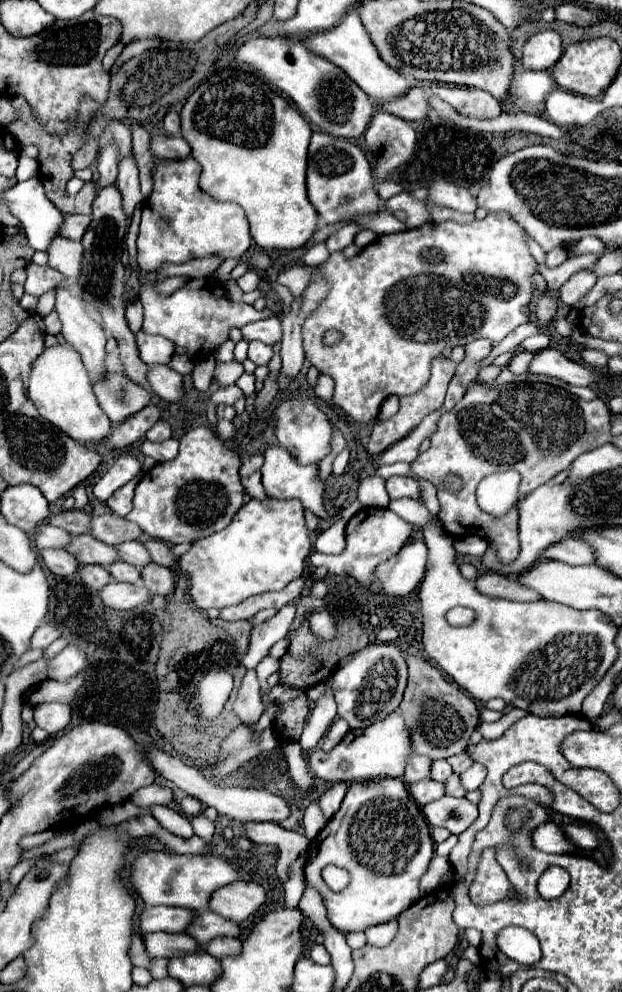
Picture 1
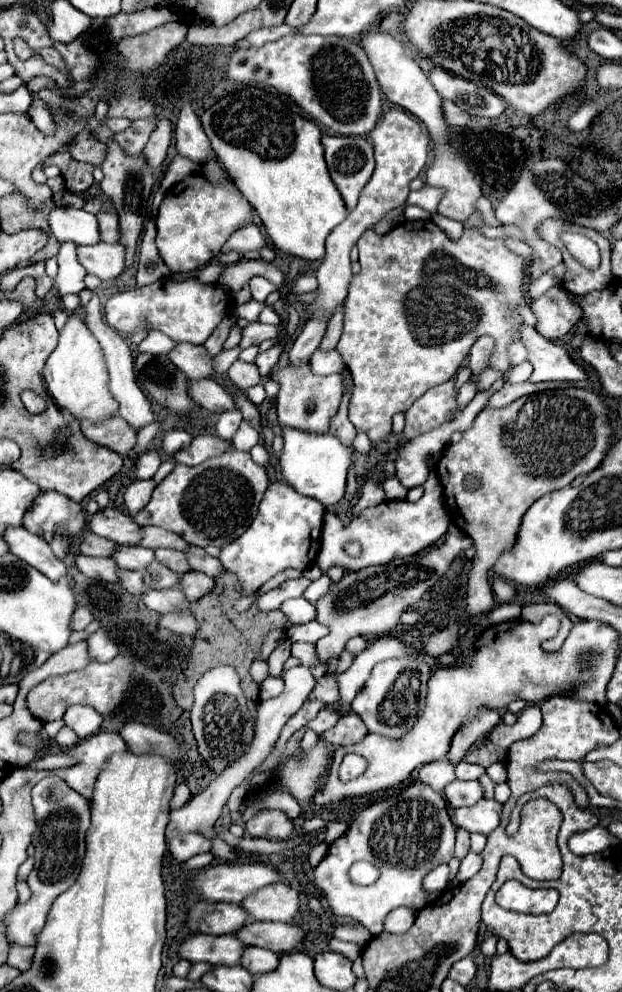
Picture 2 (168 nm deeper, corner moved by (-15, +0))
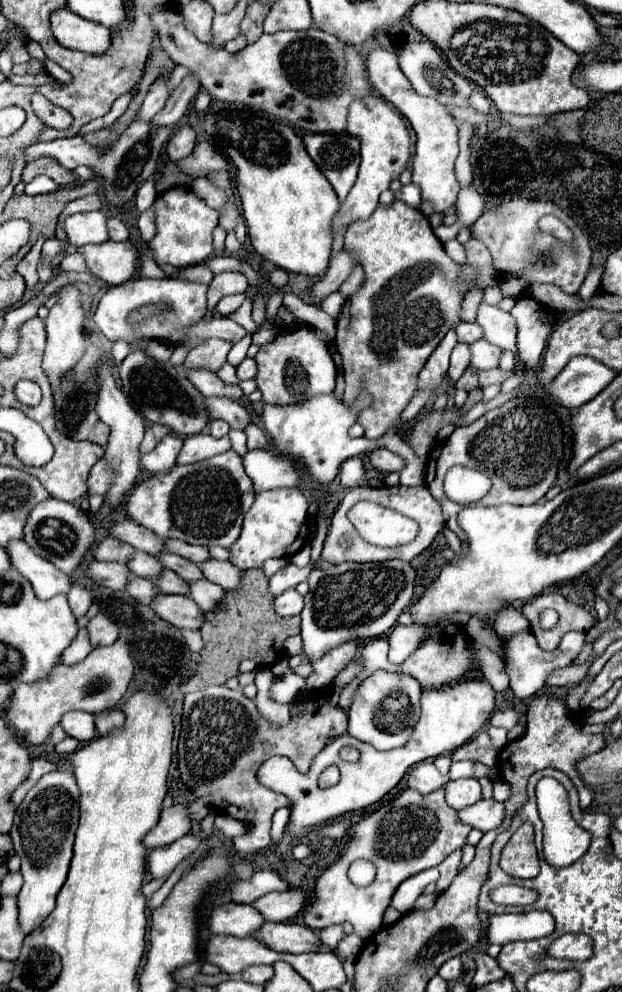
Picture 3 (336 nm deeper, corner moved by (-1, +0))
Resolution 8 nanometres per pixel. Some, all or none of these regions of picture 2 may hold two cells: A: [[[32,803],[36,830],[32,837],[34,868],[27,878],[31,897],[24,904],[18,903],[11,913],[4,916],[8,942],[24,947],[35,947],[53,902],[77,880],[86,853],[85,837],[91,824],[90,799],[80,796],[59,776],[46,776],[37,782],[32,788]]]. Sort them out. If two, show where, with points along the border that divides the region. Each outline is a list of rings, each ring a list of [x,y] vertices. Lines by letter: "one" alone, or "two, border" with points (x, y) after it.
A: one

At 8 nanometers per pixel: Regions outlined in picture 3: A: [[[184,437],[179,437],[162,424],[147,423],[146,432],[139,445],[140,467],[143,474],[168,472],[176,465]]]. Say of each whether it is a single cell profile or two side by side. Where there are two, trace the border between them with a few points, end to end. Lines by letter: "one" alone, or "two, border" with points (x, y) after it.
A: two, border (171, 432), (167, 433), (153, 449), (140, 455)

